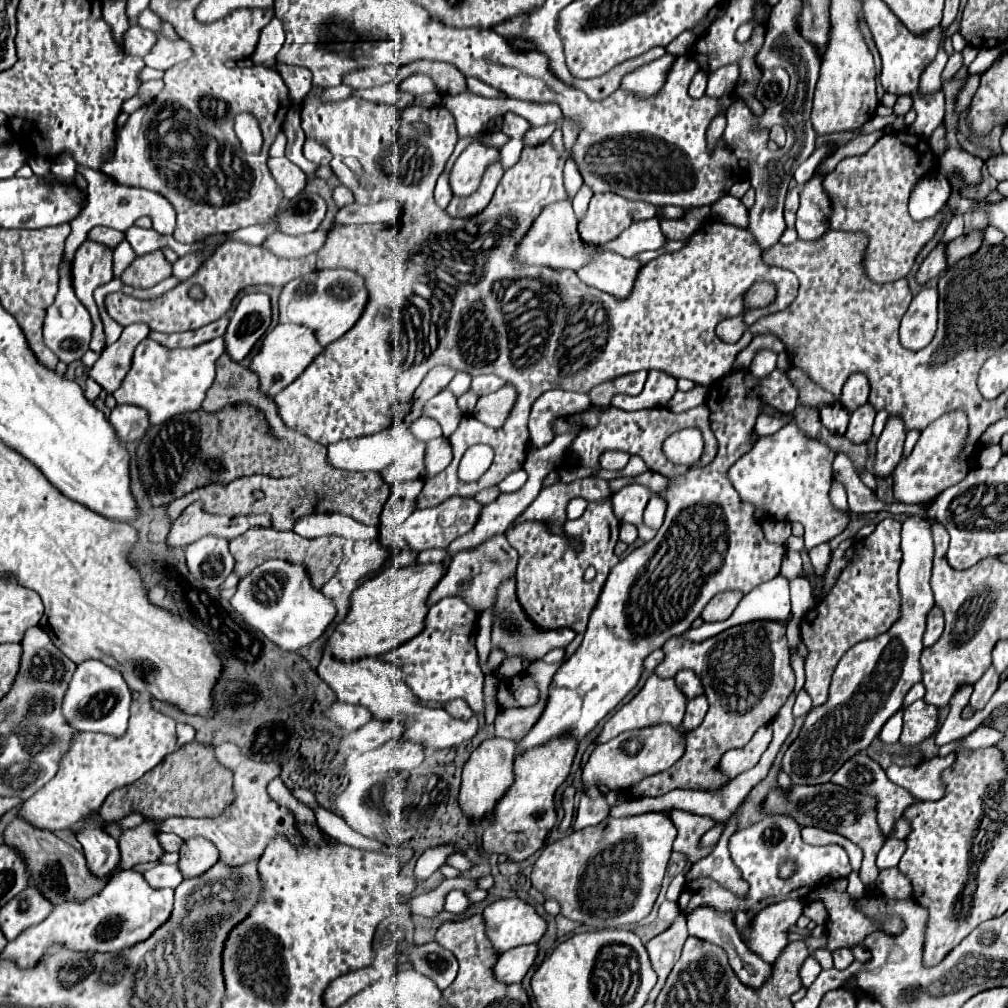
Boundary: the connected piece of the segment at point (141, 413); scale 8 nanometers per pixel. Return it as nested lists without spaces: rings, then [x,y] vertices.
[[[117,405],[109,415],[111,425],[115,427],[121,441],[135,441],[145,435],[149,429],[149,415],[141,407],[133,405]]]

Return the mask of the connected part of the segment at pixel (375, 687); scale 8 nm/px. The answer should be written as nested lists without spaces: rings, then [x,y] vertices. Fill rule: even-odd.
[[[323,653],[317,673],[335,691],[339,701],[367,707],[375,719],[405,721],[407,723],[405,739],[409,739],[409,741],[421,741],[421,743],[429,745],[431,749],[443,749],[443,747],[461,745],[461,743],[473,739],[477,733],[477,727],[479,727],[477,715],[473,715],[473,719],[469,719],[469,721],[457,721],[443,709],[421,707],[419,699],[413,697],[409,687],[399,679],[397,667],[391,663],[385,663],[379,659],[369,659],[369,657],[351,661],[351,663],[343,663],[343,661],[331,657],[329,653]]]

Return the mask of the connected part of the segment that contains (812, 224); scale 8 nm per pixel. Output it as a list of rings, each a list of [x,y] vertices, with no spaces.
[[[823,175],[811,177],[801,189],[801,205],[797,209],[797,235],[805,241],[817,241],[829,231],[831,203],[823,189]]]

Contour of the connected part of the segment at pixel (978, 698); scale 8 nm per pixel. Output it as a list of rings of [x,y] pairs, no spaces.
[[[989,665],[989,669],[983,673],[983,677],[973,685],[975,691],[973,691],[973,695],[971,695],[971,703],[969,703],[969,705],[971,705],[975,711],[983,709],[985,703],[991,699],[991,695],[997,691],[999,681],[1001,681],[1001,677],[995,673],[995,667]]]

